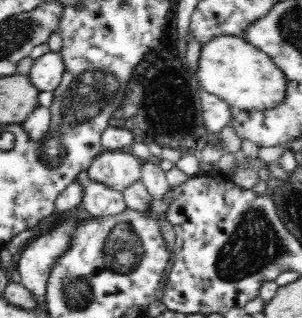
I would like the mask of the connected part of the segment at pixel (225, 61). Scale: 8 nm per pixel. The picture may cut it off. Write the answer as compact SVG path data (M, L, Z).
M218 34L200 42L200 59L194 76L202 90L222 98L234 110L272 109L285 100L284 73L263 50L242 36Z

